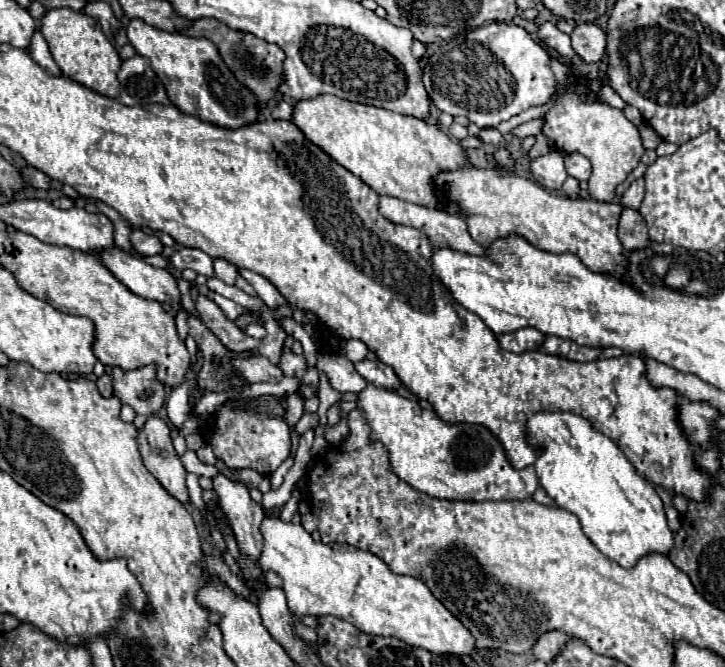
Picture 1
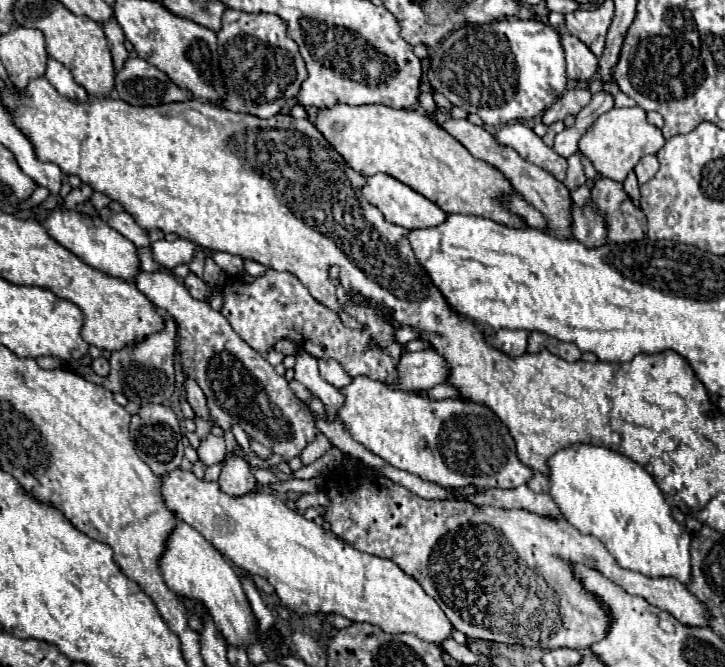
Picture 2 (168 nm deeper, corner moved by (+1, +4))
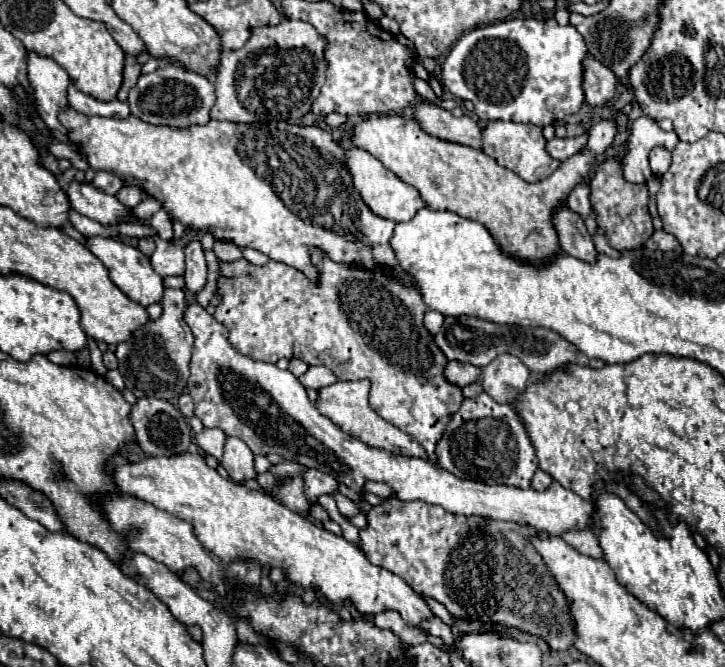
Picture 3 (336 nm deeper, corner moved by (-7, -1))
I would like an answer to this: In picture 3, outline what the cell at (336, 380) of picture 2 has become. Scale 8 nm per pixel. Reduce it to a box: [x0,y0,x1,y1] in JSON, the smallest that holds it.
[298,367,340,389]

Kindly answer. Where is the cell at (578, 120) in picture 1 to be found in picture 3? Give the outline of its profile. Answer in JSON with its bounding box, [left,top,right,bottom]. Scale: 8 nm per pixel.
[620,115,678,183]

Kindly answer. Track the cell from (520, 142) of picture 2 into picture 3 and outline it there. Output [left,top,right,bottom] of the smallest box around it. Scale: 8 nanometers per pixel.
[482,121,562,183]

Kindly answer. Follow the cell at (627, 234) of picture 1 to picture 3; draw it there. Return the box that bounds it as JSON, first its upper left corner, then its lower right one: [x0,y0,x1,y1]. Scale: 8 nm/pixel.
[590,157,654,251]

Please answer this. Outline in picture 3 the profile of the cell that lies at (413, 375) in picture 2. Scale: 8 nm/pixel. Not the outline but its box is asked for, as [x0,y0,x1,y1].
[444,361,480,387]

